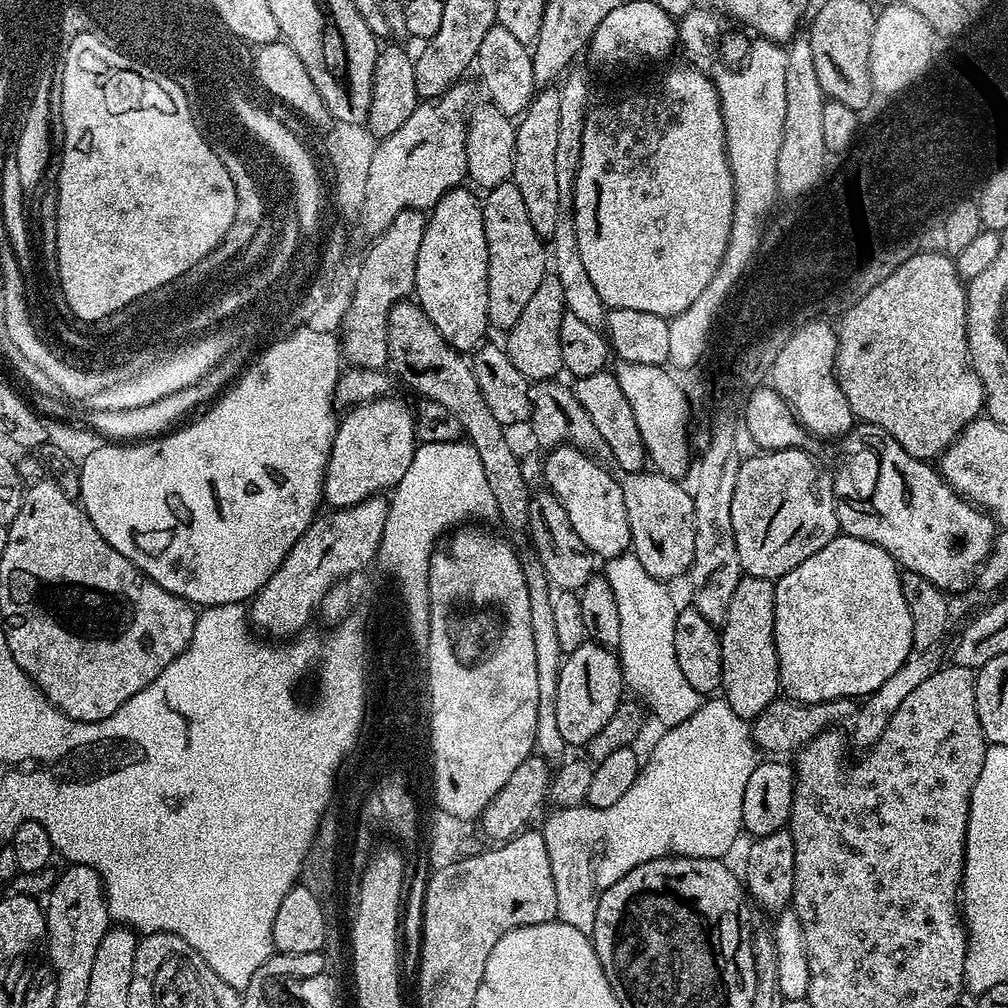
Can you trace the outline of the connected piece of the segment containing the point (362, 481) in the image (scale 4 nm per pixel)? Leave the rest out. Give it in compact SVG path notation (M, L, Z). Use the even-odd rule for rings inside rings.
M395 394L357 404L343 415L336 425L328 468L324 471L322 496L332 503L333 509L349 508L385 490L395 489L418 447L413 405L399 400Z

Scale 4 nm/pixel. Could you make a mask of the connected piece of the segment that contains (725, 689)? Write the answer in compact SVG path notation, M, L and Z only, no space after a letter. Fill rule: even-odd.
M743 575L735 587L734 596L730 601L729 612L722 627L719 629L720 645L722 646L722 678L720 688L722 698L730 702L730 710L749 722L756 719L770 702L781 695L780 663L776 653L776 639L774 638L774 594L775 583L766 578L754 578Z

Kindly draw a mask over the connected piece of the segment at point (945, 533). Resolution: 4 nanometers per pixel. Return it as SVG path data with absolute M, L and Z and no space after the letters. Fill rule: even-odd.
M857 423L852 431L843 437L842 444L844 444L844 453L840 456L840 469L835 469L834 472L834 487L837 498L836 513L840 523L840 532L846 536L853 536L859 540L876 544L882 550L886 550L886 554L890 554L901 569L913 572L914 574L922 574L922 578L934 582L934 586L944 589L945 593L964 592L971 584L973 587L980 570L980 565L991 554L992 546L995 544L998 535L998 525L991 515L958 495L929 461L919 460L910 454L906 454L906 450L902 450L902 446L898 446L898 442L894 442L894 438L890 438L890 434L886 434L881 428L874 427L873 424Z

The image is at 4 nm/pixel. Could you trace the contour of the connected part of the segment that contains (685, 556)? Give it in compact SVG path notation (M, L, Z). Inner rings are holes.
M616 468L614 475L622 486L626 518L630 522L631 555L642 562L642 570L661 582L676 582L694 562L694 502L683 483L655 470L627 472Z

